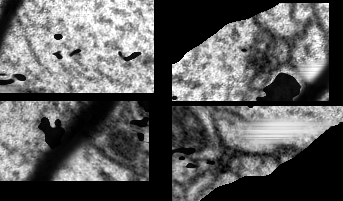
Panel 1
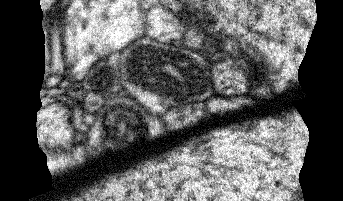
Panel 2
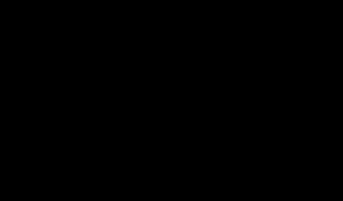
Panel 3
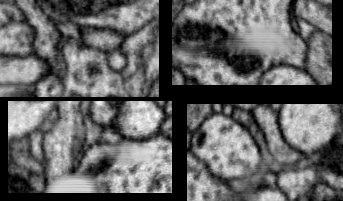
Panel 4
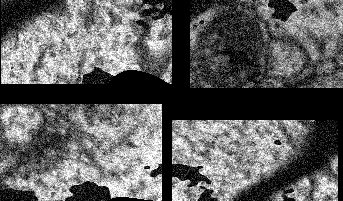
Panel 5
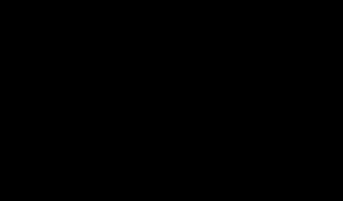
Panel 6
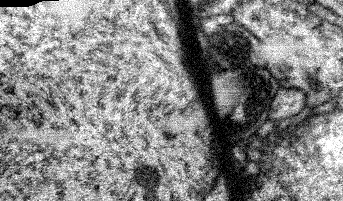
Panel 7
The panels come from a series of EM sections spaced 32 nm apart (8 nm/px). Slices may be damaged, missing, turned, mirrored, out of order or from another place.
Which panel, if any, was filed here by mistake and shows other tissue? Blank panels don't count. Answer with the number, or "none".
4

